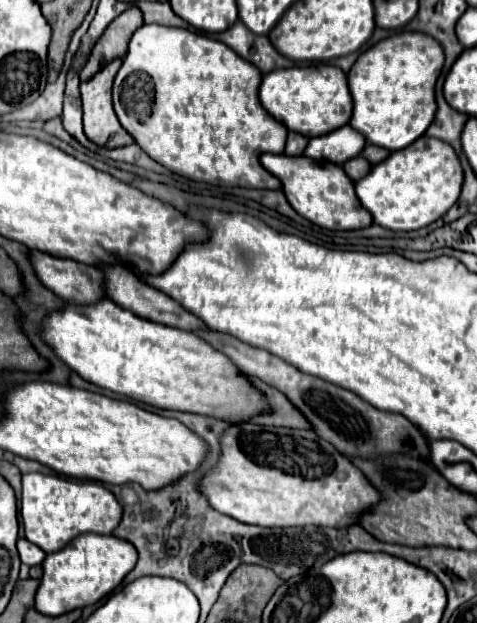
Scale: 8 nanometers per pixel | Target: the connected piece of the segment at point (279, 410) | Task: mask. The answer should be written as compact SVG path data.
M251 379L251 381L253 381L253 385L257 385L267 395L267 399L269 399L269 403L273 407L273 413L271 415L259 415L259 417L253 419L255 423L259 423L259 425L291 427L291 429L311 429L311 425L301 415L301 411L295 409L281 391L269 387L267 383L261 383L259 379Z

